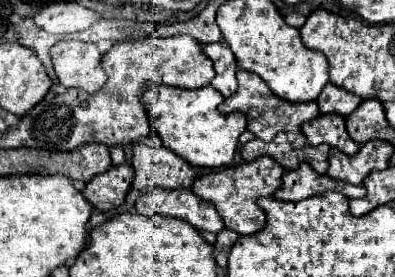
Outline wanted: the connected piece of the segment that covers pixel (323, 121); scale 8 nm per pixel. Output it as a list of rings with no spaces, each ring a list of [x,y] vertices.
[[[338,113],[318,115],[314,121],[302,125],[302,133],[306,135],[310,145],[328,143],[330,147],[336,147],[346,155],[354,155],[358,151],[358,145],[350,139],[346,131],[346,119]]]

